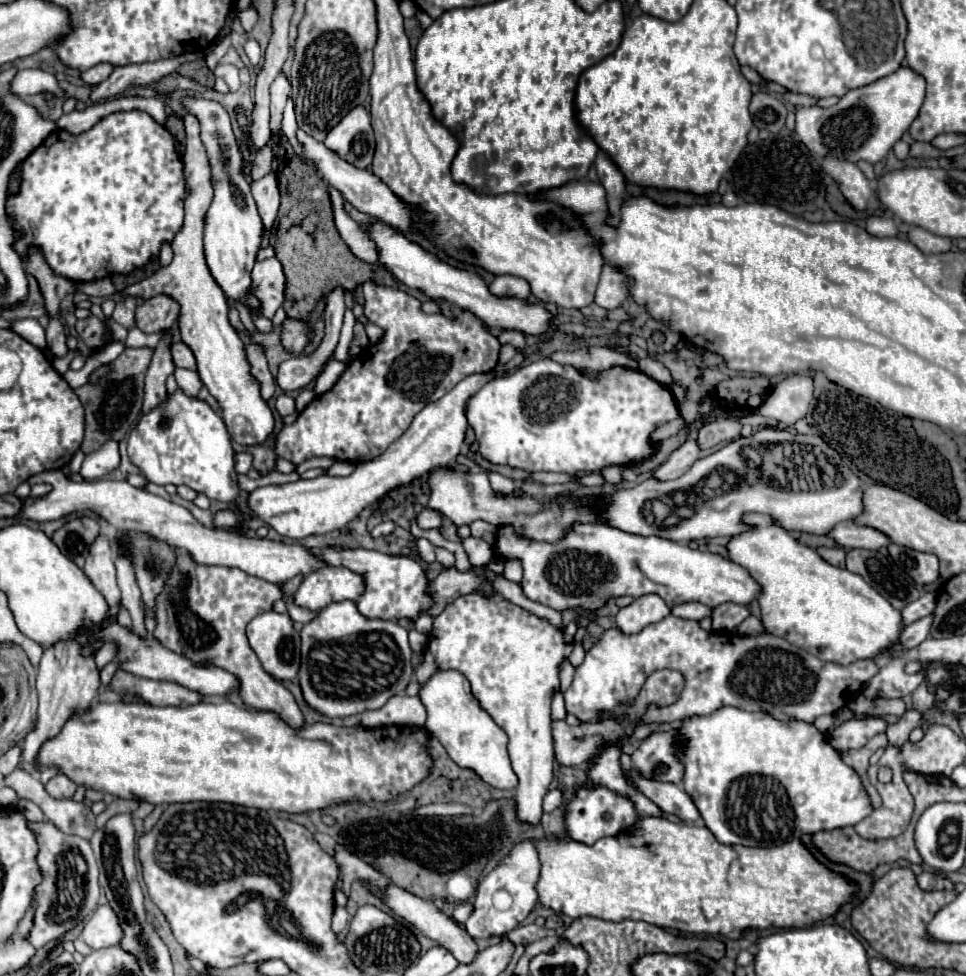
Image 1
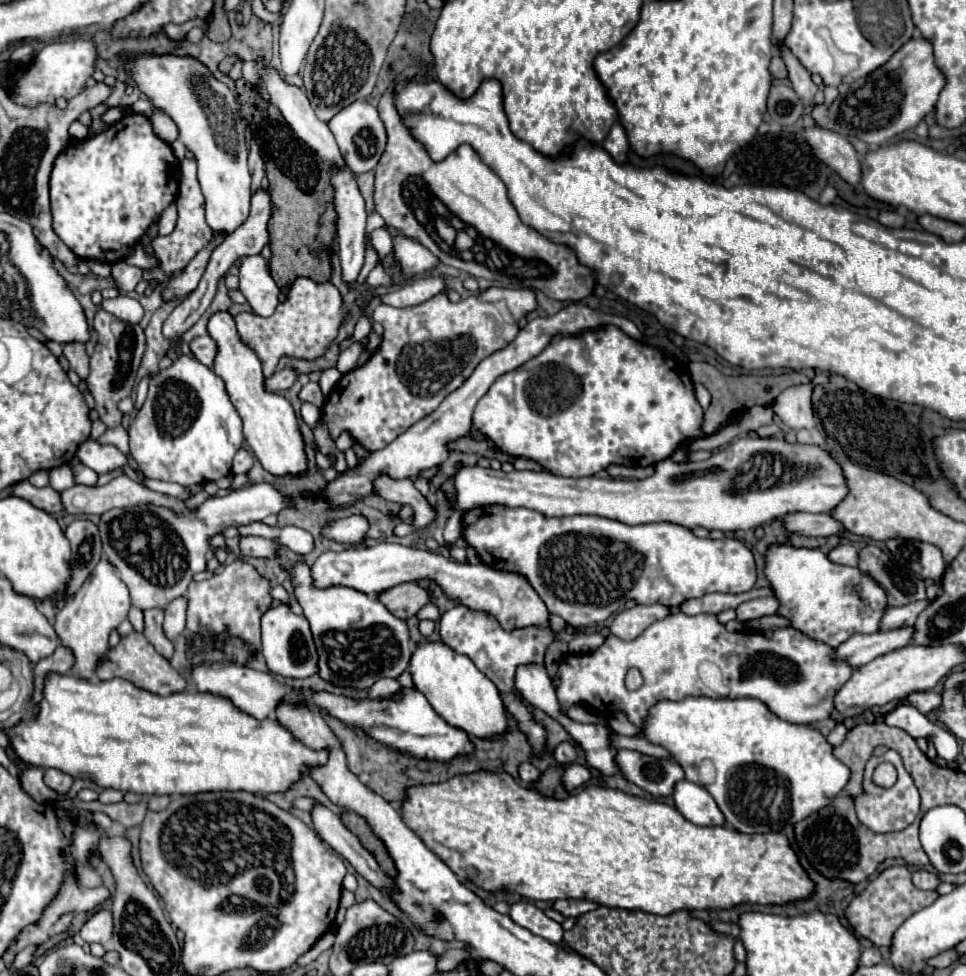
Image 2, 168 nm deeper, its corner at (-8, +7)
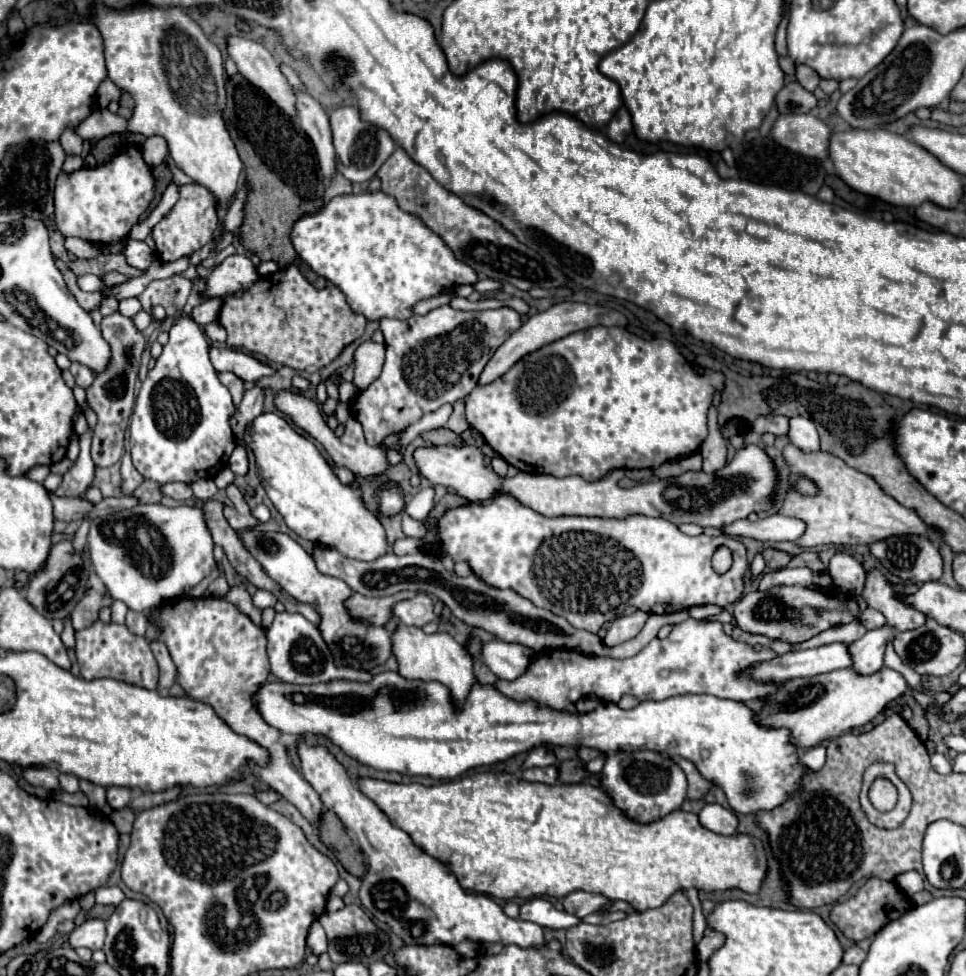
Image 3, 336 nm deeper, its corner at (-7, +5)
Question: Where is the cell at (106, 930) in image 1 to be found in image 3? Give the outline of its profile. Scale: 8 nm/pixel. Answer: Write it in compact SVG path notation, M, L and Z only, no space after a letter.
M89 919L79 925L69 935L71 947L89 947L91 951L103 949L105 943L105 921L103 919Z

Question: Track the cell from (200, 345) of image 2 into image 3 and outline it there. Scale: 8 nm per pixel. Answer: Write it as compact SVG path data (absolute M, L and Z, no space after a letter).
M211 345L209 349L209 359L215 367L217 373L221 371L231 371L237 377L241 377L243 381L255 383L257 379L265 377L265 375L273 375L273 369L263 365L261 361L253 359L251 355L245 355L243 351L231 349L231 347L219 347L219 345Z

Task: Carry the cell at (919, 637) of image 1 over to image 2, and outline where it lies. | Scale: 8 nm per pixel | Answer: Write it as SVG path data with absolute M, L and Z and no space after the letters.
M904 627L890 633L878 631L872 635L852 635L850 639L846 639L836 647L834 657L840 661L846 661L850 667L856 669L880 655L886 655L890 651L896 651L908 645L912 639L912 633L914 633L912 627Z

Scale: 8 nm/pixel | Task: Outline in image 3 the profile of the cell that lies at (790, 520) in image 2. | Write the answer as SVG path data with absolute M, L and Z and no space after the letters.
M773 513L765 519L757 519L751 523L749 519L741 519L723 529L725 535L733 537L749 537L757 541L795 541L805 533L805 521L795 517L785 517L783 513Z

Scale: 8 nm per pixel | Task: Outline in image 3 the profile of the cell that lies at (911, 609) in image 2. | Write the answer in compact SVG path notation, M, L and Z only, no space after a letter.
M883 625L867 631L859 641L849 645L849 653L853 657L853 669L859 673L873 673L883 667L885 647L893 641L897 629L891 625Z

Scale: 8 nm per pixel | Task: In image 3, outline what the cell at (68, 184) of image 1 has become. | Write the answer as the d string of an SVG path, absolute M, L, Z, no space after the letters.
M127 145L123 151L115 153L107 163L99 167L81 167L73 173L61 171L55 185L55 221L63 237L81 237L97 245L113 245L123 241L139 217L147 211L155 197L155 175L153 167L145 163L139 145Z

